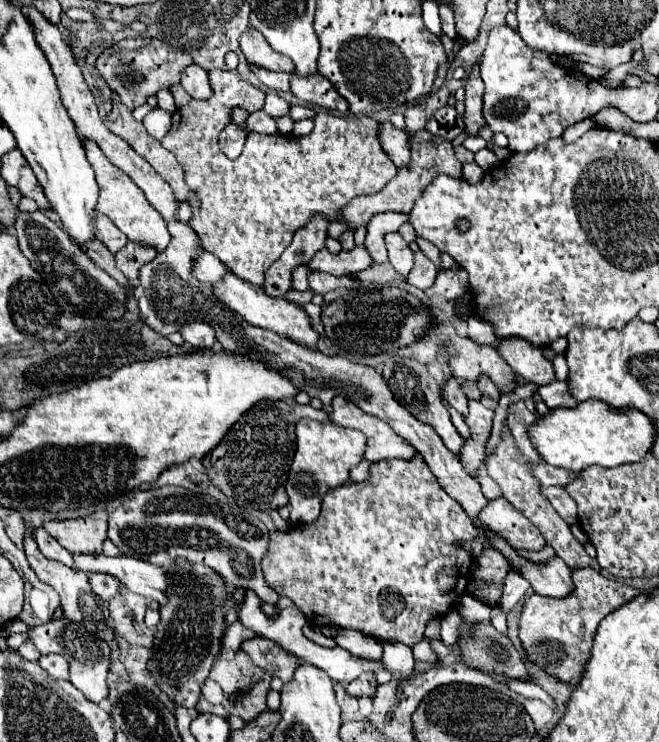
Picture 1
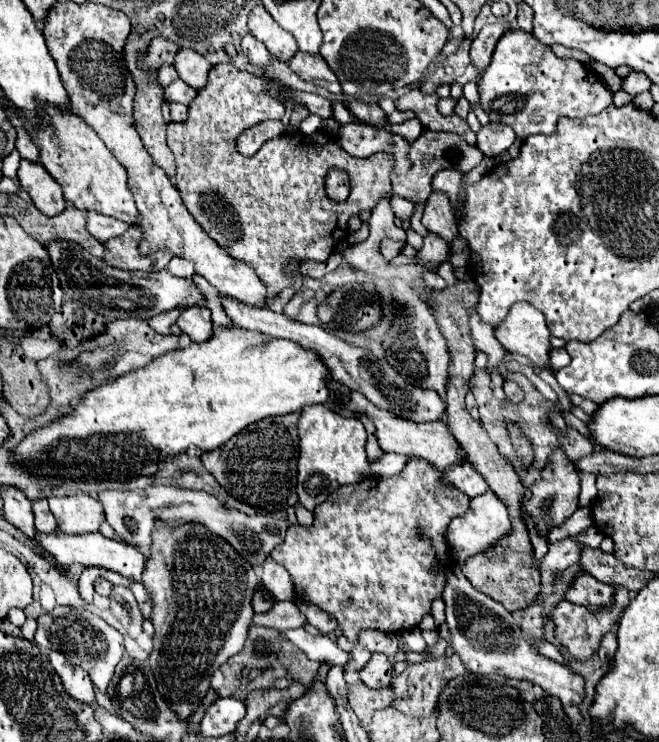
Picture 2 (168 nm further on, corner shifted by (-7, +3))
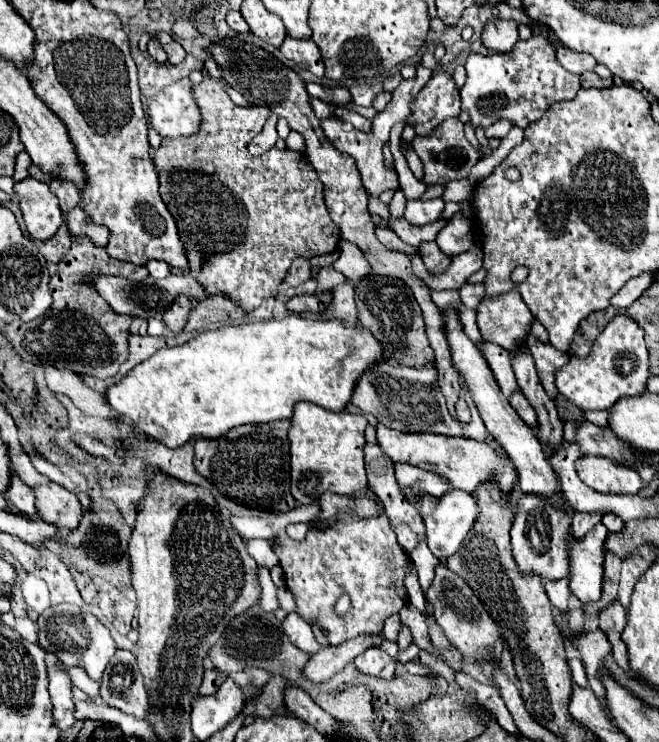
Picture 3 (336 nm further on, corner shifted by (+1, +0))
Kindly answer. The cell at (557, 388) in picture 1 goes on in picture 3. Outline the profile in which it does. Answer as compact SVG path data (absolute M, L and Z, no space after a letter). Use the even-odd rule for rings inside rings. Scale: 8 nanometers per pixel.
M582 411L586 421L598 425L598 427L606 427L608 425L608 411Z

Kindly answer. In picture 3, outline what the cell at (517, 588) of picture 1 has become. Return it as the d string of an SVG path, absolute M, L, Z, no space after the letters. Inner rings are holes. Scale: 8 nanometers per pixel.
M574 511L574 521L572 521L572 535L576 535L576 539L582 539L592 525L600 523L602 515L598 513L578 513Z

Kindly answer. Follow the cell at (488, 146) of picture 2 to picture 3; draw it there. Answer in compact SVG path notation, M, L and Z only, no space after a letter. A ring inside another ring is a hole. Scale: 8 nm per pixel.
M498 121L498 123L494 123L494 125L490 125L486 131L484 131L484 135L486 135L486 139L490 141L492 137L498 137L498 139L504 139L506 137L506 133L512 129L512 125L510 125L510 121Z

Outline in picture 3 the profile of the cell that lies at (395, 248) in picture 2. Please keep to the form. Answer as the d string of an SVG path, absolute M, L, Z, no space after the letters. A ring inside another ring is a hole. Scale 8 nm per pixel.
M380 227L380 229L376 229L376 237L378 237L378 241L384 245L384 247L388 247L388 249L392 249L392 251L400 251L400 253L406 253L406 255L414 255L418 249L416 247L412 247L412 245L406 245L392 229L388 229L388 227Z

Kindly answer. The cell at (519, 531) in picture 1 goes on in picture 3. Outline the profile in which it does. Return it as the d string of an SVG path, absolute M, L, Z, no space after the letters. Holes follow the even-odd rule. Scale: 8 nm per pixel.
M450 489L440 497L434 513L424 517L426 535L430 535L430 551L440 561L446 561L460 549L462 539L476 523L476 511L474 493Z

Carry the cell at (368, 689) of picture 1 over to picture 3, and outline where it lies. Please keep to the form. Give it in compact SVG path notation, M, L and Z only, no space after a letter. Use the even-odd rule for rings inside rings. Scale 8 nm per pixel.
M376 647L358 655L354 659L354 665L360 673L372 675L372 677L378 677L378 679L392 679L394 671L396 671L396 661L388 653L380 651Z

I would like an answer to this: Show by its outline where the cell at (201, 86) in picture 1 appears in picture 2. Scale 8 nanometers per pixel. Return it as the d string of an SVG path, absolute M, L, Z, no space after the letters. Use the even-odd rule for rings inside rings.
M180 48L174 58L174 68L178 70L178 74L184 82L188 82L192 88L200 90L200 88L204 88L204 82L208 78L210 64L198 52L194 52L190 48Z

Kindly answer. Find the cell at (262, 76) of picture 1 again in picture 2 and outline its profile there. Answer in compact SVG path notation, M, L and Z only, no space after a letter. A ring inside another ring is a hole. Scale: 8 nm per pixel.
M246 34L244 38L242 38L242 52L250 58L250 62L252 64L256 64L256 66L266 66L268 62L270 62L270 52L266 52L266 46L260 42L260 40L256 40L252 34Z

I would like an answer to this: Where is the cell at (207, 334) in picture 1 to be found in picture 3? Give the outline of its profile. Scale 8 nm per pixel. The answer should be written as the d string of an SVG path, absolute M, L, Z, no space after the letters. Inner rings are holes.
M180 295L180 297L172 303L172 307L164 313L162 319L164 319L166 327L176 335L176 333L180 333L180 331L184 329L184 325L188 323L190 311L192 311L192 303L190 303L190 299L188 299L186 295Z

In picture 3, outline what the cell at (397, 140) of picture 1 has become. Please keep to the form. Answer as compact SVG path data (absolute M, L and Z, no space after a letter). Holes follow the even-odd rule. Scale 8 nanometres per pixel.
M308 83L308 95L314 97L314 99L320 99L324 103L330 103L330 105L340 105L340 107L348 107L352 105L352 95L348 89L344 87L334 87L334 89L328 89L328 87L322 87L322 85L316 85L316 83Z

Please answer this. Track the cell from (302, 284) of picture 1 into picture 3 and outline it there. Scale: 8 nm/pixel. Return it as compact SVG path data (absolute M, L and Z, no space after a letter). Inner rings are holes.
M336 249L334 253L330 253L330 255L320 255L320 257L314 257L314 259L310 259L310 263L312 263L312 269L322 269L322 267L332 265L336 259L338 259L338 249Z

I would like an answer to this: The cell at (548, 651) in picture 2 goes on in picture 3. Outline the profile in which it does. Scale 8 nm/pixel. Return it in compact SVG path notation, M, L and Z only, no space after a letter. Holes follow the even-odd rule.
M577 658L569 659L568 664L571 668L572 679L574 680L574 683L580 685L581 687L586 687L586 672L582 661Z

